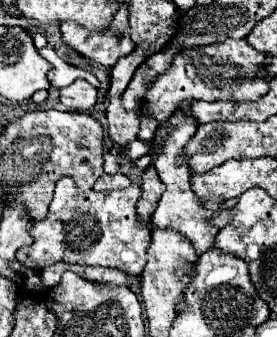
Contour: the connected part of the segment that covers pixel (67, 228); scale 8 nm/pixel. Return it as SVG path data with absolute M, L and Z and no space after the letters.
M60 177L56 183L54 199L46 219L32 223L30 235L34 243L22 247L16 259L28 269L44 269L58 261L78 265L100 265L140 275L146 265L146 249L150 245L150 229L140 223L136 201L140 197L140 185L132 183L118 191L82 191L72 177Z

